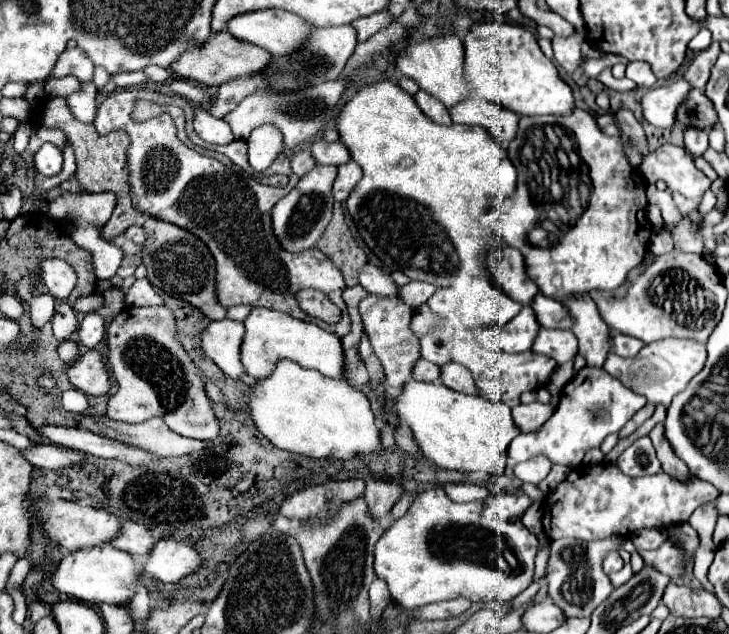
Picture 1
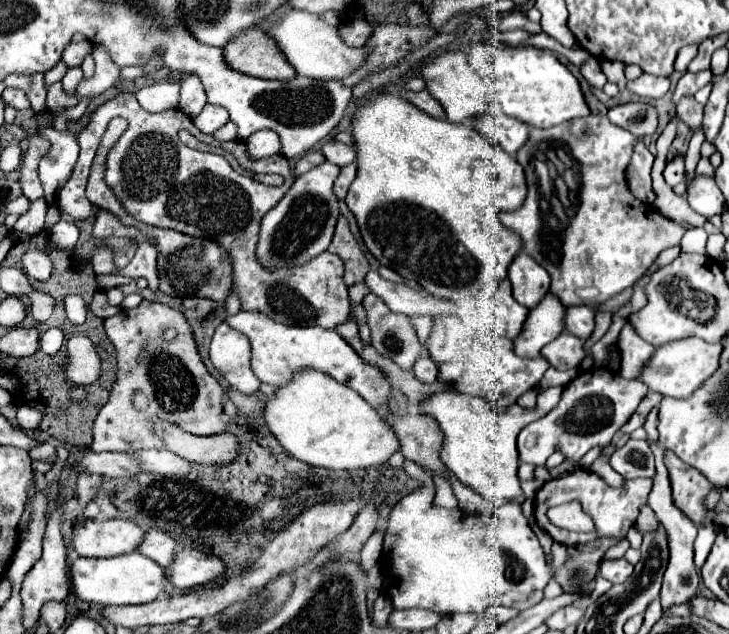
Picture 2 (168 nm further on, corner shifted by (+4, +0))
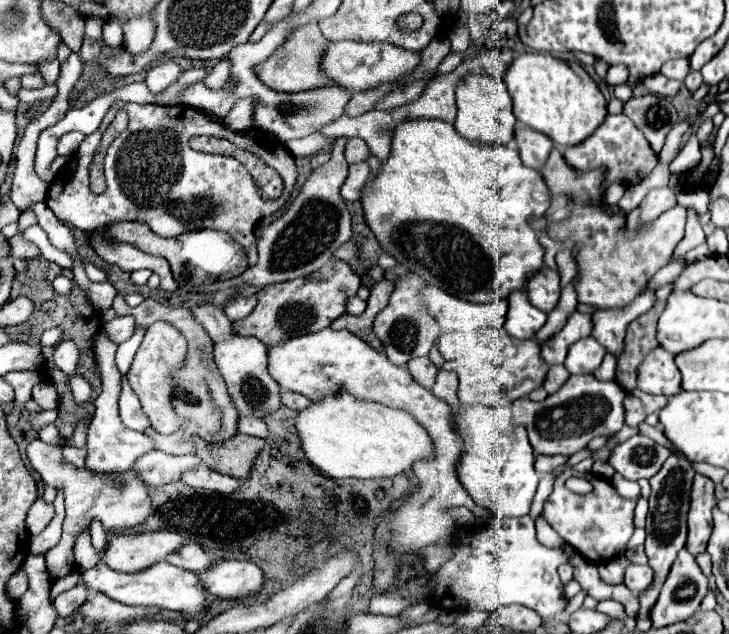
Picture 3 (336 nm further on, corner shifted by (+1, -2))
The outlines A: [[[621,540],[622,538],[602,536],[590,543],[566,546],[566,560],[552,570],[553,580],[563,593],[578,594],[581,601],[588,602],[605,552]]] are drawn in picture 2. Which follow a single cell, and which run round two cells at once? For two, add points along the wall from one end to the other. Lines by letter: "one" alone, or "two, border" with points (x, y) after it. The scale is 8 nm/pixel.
A: one

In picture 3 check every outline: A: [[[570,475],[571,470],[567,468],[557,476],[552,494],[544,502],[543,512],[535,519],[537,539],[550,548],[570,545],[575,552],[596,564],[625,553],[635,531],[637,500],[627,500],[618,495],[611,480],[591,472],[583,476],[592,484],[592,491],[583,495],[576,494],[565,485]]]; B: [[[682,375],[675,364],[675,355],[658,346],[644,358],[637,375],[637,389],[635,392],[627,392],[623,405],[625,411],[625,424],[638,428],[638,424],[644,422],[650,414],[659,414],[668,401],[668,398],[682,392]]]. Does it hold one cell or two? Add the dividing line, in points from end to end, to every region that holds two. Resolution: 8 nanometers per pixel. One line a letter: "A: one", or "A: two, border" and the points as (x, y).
A: two, border (543, 512), (542, 515), (545, 520), (566, 543)
B: two, border (637, 388), (653, 394), (663, 394), (667, 398)

